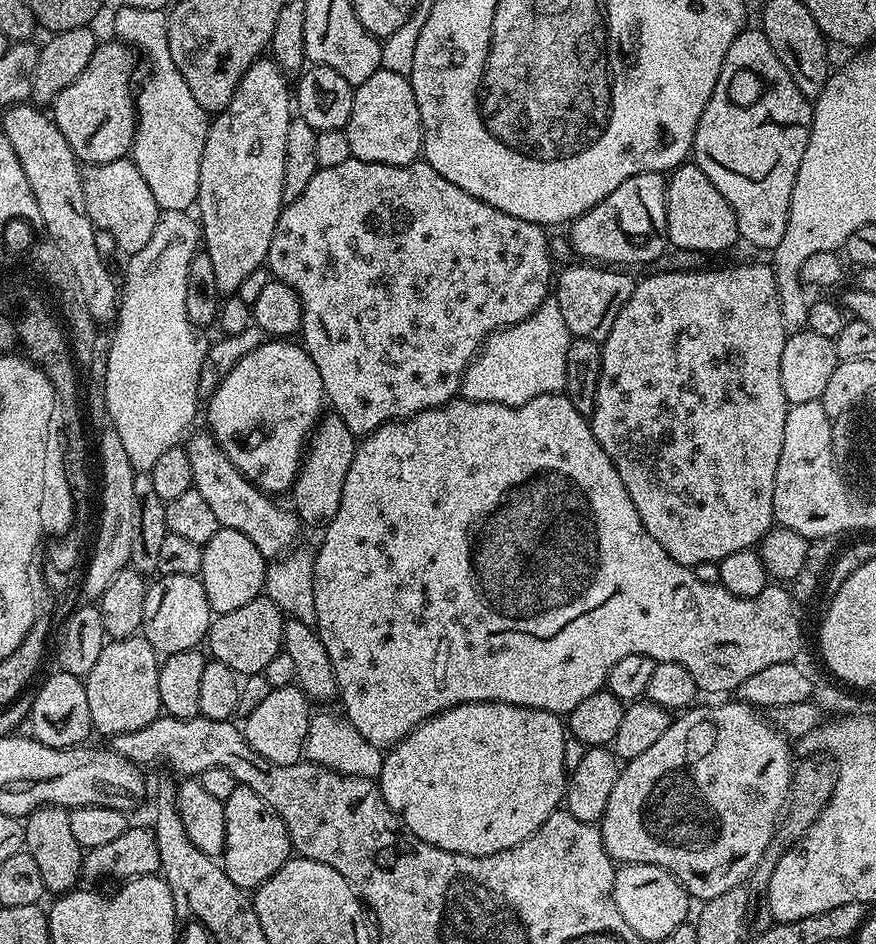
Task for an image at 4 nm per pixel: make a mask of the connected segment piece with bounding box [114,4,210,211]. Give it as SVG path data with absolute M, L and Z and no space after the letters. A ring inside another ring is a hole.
M123 4L119 5L118 10L114 14L114 30L118 34L117 39L123 43L128 44L129 47L136 49L137 51L142 50L147 62L148 62L148 74L143 80L141 86L139 83L138 91L136 94L136 112L137 112L137 126L135 132L135 138L132 142L132 150L130 153L133 164L138 166L139 173L142 174L142 178L145 178L147 186L150 187L151 194L154 195L154 200L158 202L161 211L168 210L184 210L189 211L196 203L197 192L198 192L198 171L201 170L202 152L205 150L206 134L209 132L210 126L210 114L205 110L204 107L200 106L195 101L194 94L190 91L190 86L187 86L185 78L182 77L181 72L174 64L173 58L170 56L169 48L169 26L168 17L169 15L163 10L141 10L137 7L126 7Z

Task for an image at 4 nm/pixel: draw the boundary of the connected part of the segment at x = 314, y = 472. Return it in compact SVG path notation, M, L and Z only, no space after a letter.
M328 414L321 419L318 427L310 437L310 447L300 462L300 472L296 482L290 489L290 497L296 505L294 511L305 525L327 525L329 520L338 514L338 502L342 502L342 486L346 478L346 470L350 470L350 462L354 462L354 454L358 440L335 414Z

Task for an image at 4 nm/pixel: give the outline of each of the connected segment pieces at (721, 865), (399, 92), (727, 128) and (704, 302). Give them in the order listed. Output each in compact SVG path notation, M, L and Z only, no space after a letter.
M735 703L708 704L705 708L693 706L681 711L673 719L666 734L662 734L662 738L658 738L658 742L654 742L654 746L650 746L650 750L642 750L642 754L638 754L638 758L627 761L621 767L618 782L614 782L614 791L610 793L610 802L606 802L604 817L598 821L602 842L613 861L620 864L662 866L671 876L675 876L680 881L681 886L688 891L689 897L696 899L697 896L697 901L700 902L718 898L718 894L726 894L726 890L734 890L747 881L754 866L758 866L758 858L762 858L762 854L766 854L766 846L770 846L770 838L774 838L774 830L788 803L788 789L792 786L794 755L792 756L791 750L788 749L789 741L778 729L773 728L751 704Z
M380 68L366 82L355 85L346 131L350 150L357 160L399 168L413 163L422 152L422 133L411 79Z
M745 27L744 31L738 34L738 38L734 38L734 42L730 42L730 50L726 50L726 62L722 62L722 74L718 74L714 94L710 94L710 102L706 102L706 110L702 110L702 118L698 118L698 126L692 139L690 153L691 159L700 167L702 174L706 174L706 178L710 178L710 182L714 182L714 186L718 186L718 194L722 194L722 198L726 198L726 202L730 202L738 222L740 240L743 243L753 244L756 248L774 250L782 242L782 234L786 234L790 198L794 194L794 182L798 178L798 166L802 162L802 154L806 154L808 130L812 127L812 109L813 105L810 103L809 97L804 96L802 90L798 90L798 86L794 86L794 78L790 78L786 66L782 66L782 62L778 62L778 54L774 54L774 50L770 50L770 42L766 38L766 34L760 31L759 27Z
M771 263L756 264L753 268L720 268L717 272L701 270L671 270L656 272L637 283L626 306L614 318L610 334L602 342L602 370L598 378L596 405L590 417L594 438L614 462L642 526L679 564L695 566L702 562L717 563L726 554L755 549L772 531L774 506L774 474L778 474L778 458L782 454L782 438L786 430L786 414L790 407L782 390L782 346L786 339L782 313L779 310L778 286Z

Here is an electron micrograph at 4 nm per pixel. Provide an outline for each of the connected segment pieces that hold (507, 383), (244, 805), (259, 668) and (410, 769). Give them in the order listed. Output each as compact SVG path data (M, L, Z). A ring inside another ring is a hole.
M556 299L544 300L538 311L530 314L530 318L511 324L509 328L501 328L500 331L488 337L488 341L481 346L476 357L468 363L460 383L459 395L470 402L498 402L502 406L517 408L530 402L530 398L538 398L542 394L563 393L566 382L566 350L573 339L572 333L569 332L562 318L562 310L558 310Z
M237 784L234 794L230 794L230 798L223 802L226 814L226 846L222 867L234 886L255 890L293 855L290 834L280 815L272 811L261 796L254 794L250 786Z
M255 596L250 602L246 602L246 606L219 613L213 619L206 637L207 651L211 659L230 666L237 677L261 675L266 666L270 666L270 658L274 658L283 649L285 619L284 611L274 606L268 596Z
M459 704L453 708L447 708L445 712L440 712L437 716L431 716L429 720L423 720L410 735L387 749L378 777L380 793L386 806L390 806L390 810L394 810L394 814L400 817L404 826L418 838L422 838L422 842L467 856L498 854L502 850L510 850L526 838L530 838L530 834L537 832L542 826L542 822L546 822L546 818L550 818L550 814L554 814L561 807L566 796L565 739L565 721L554 712L537 708L523 708L517 704Z

